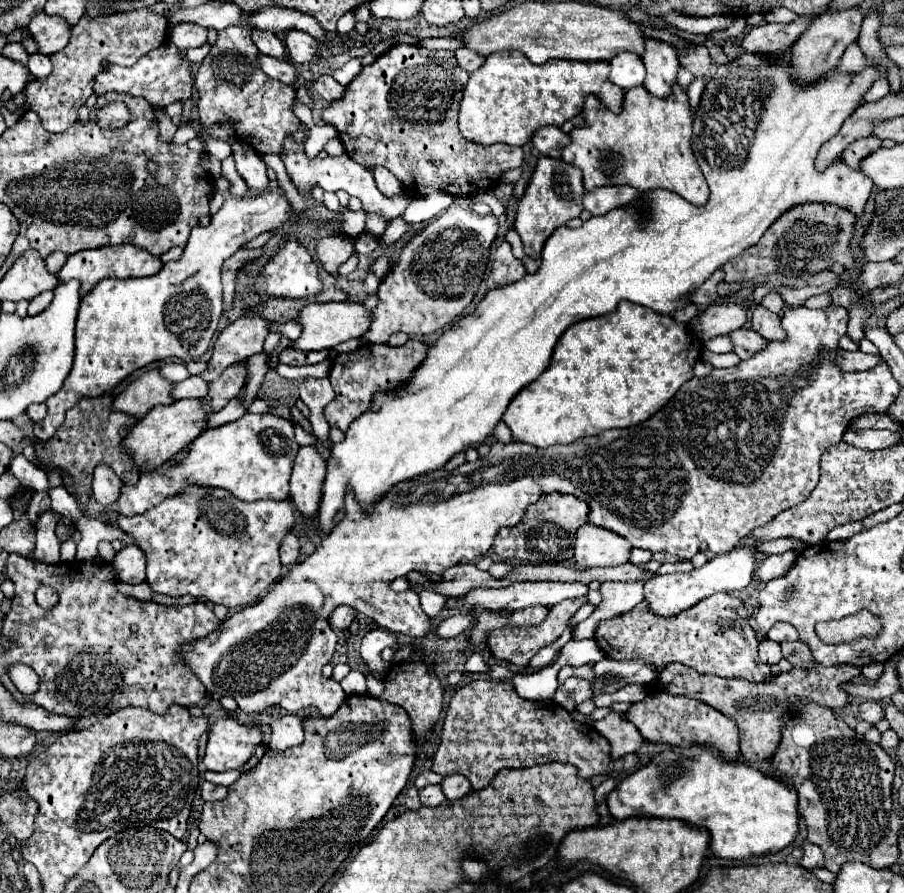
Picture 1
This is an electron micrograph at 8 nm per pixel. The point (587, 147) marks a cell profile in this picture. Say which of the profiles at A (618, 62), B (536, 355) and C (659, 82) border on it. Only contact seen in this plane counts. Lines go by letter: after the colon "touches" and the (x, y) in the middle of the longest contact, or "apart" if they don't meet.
A: touches (633, 86)
B: touches (701, 170)
C: touches (658, 96)

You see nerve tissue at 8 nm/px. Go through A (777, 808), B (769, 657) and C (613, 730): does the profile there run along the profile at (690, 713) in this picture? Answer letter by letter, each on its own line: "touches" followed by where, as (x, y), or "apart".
A: touches (708, 744)
B: apart
C: touches (635, 727)

